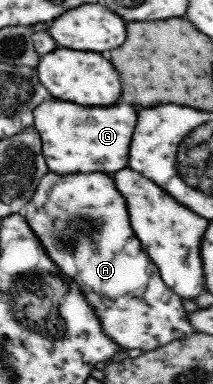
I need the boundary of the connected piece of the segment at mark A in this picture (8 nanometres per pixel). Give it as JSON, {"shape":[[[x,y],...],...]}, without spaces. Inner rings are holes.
{"shape":[[[49,170],[38,183],[32,198],[26,203],[22,212],[50,259],[57,263],[64,275],[80,284],[85,300],[92,304],[96,315],[103,322],[105,336],[116,341],[123,350],[152,351],[173,340],[183,339],[196,333],[190,325],[188,319],[190,312],[184,309],[182,299],[166,286],[156,264],[134,234],[128,220],[128,208],[120,192],[116,192],[114,180],[110,176],[102,172],[58,176]],[[76,218],[82,218],[84,224],[88,224],[88,228],[82,224],[72,226],[70,220]]]}

